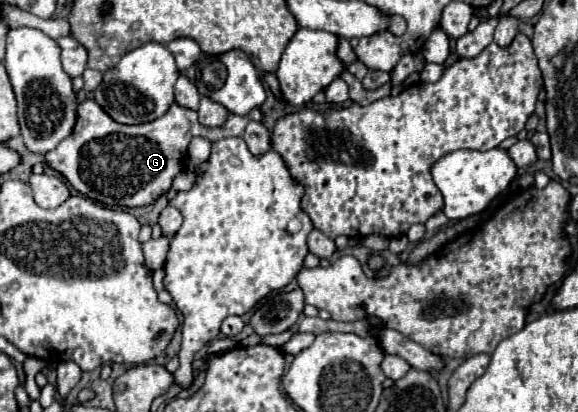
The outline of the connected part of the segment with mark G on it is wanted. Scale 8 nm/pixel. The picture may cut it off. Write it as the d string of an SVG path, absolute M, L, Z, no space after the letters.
M85 99L77 105L77 121L55 151L51 151L51 169L59 171L71 187L75 187L85 197L103 203L107 207L143 207L151 205L159 195L163 195L173 177L181 169L183 155L193 137L203 135L209 141L219 141L223 137L243 135L247 121L261 121L261 111L253 109L247 115L229 115L227 123L215 129L199 125L197 113L181 105L171 105L169 111L149 123L141 125L119 125L111 121L95 101Z

